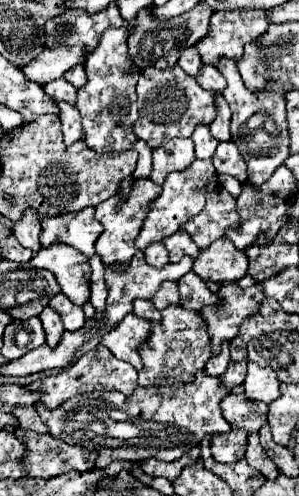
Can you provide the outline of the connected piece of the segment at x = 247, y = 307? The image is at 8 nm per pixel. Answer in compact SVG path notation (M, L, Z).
M226 282L220 286L218 296L222 296L222 302L216 308L204 308L200 312L206 322L244 322L256 314L264 298L264 290L262 284L240 288L236 282Z

